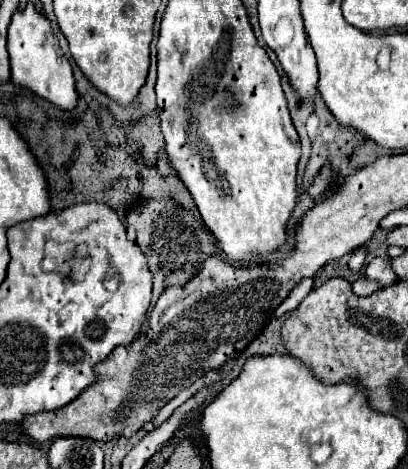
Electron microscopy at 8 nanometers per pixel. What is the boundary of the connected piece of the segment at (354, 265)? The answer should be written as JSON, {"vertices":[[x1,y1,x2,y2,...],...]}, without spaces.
{"vertices":[[358,247,358,249,352,253,350,261,348,261,348,269,354,271,354,273,362,271,362,269,364,269,364,263,366,263,366,255,368,255,366,247]]}

